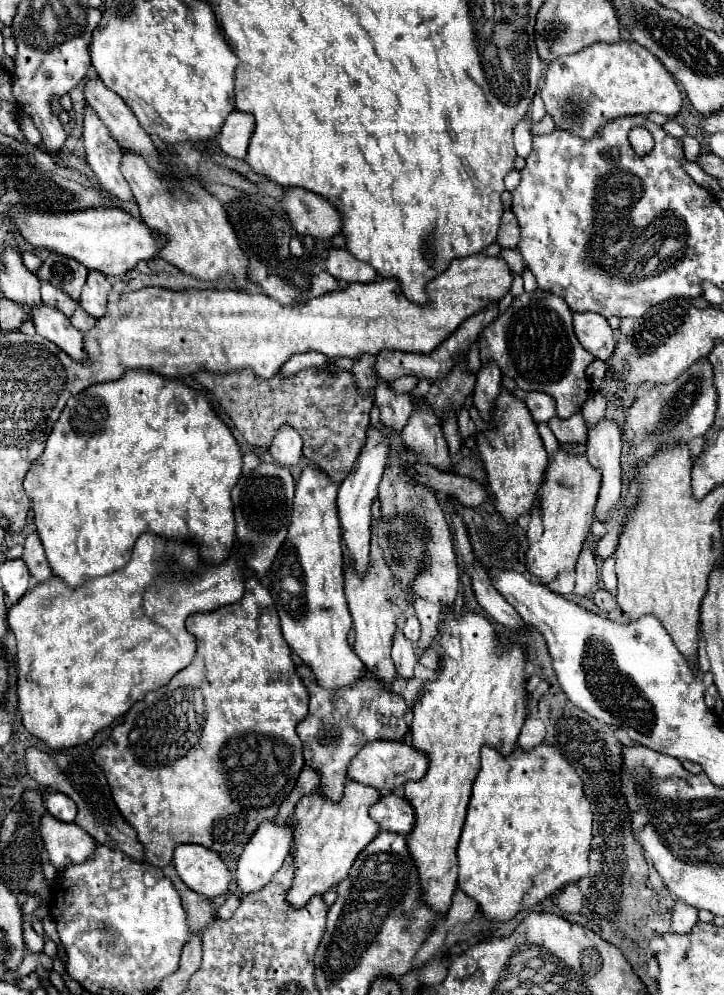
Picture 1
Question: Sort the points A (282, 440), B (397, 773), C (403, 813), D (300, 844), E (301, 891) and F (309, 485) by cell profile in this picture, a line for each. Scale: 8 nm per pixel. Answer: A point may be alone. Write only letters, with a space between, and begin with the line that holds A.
A
B
C
D E
F

